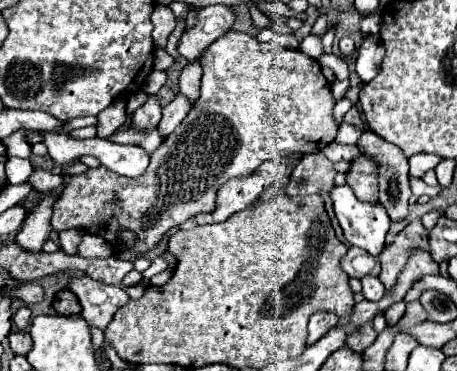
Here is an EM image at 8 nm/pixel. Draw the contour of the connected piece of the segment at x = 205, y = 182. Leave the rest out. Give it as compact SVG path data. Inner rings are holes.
M230 31L216 39L208 53L204 53L200 97L192 105L188 117L164 139L164 143L150 155L150 165L142 177L118 177L118 173L104 165L88 169L82 175L70 177L62 189L52 215L54 231L80 229L102 237L112 249L116 259L136 261L144 253L152 251L162 237L172 229L192 219L198 213L210 213L216 207L218 189L234 177L252 175L264 161L280 161L294 153L314 153L324 149L336 139L340 123L336 123L332 109L336 99L330 91L330 83L320 71L318 61L310 59L302 51L272 47L258 39ZM128 229L136 235L136 243L128 245L120 239L120 233Z

